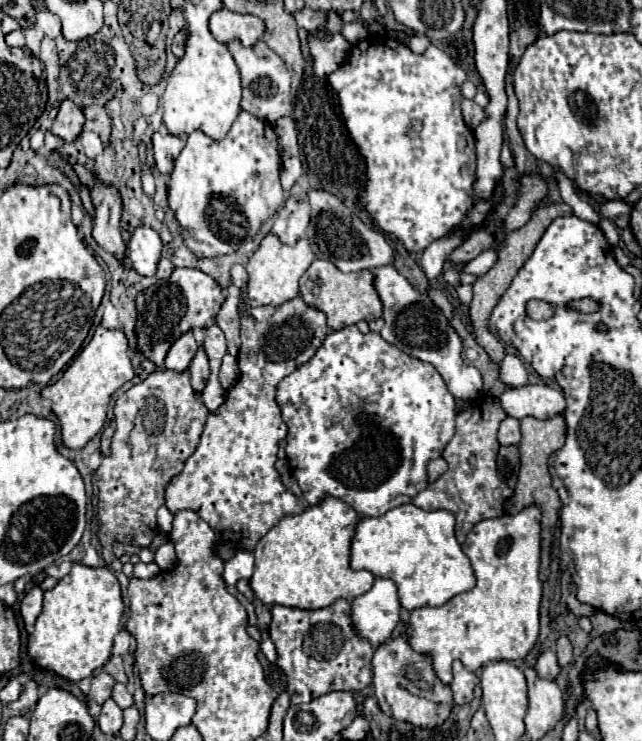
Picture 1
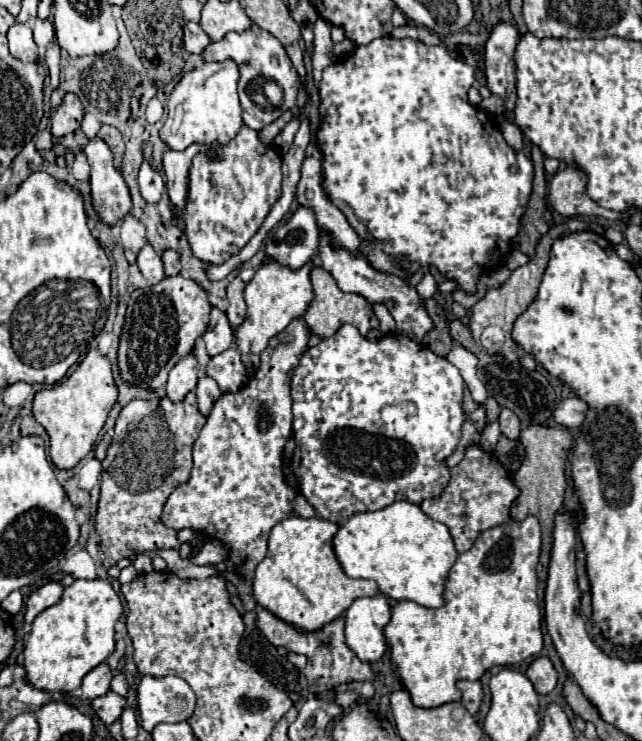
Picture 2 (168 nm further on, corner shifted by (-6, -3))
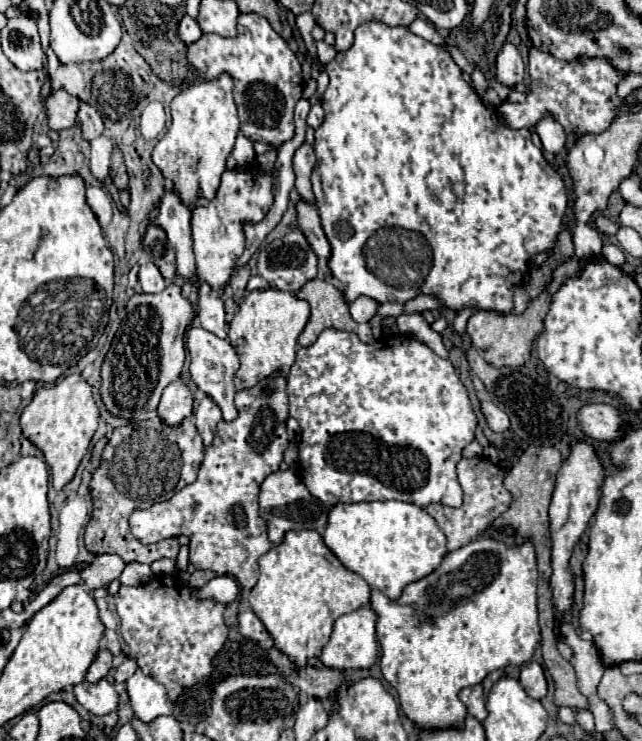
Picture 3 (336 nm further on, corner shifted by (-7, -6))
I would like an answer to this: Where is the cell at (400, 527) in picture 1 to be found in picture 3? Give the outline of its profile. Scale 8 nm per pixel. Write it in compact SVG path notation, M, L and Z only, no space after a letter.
M369 501L369 503L339 503L331 509L327 529L323 533L325 545L341 559L341 563L359 573L371 589L385 593L391 599L397 599L405 585L423 579L431 571L435 571L445 557L445 535L435 525L435 519L417 505L403 501Z

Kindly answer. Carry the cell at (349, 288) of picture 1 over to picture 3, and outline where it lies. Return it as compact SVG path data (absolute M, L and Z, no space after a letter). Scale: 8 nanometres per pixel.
M311 279L307 285L303 285L301 291L297 291L299 299L305 299L311 307L311 317L299 335L299 345L309 347L317 341L321 331L333 327L339 331L351 331L355 333L363 343L373 343L375 337L371 333L369 323L355 323L349 315L349 305L343 297L343 293L329 285L323 279Z

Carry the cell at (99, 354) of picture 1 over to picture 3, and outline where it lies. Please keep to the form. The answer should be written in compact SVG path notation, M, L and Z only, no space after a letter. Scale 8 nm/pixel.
M67 375L53 387L37 389L33 401L21 413L23 437L29 439L39 451L43 451L45 463L51 471L53 487L57 491L63 489L73 479L83 455L89 449L91 437L97 429L97 419L99 419L97 399L93 397L91 385L87 381L81 381L79 375Z

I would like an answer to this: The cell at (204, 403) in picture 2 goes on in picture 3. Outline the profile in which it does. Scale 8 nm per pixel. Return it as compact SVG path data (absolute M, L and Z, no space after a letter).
M205 395L201 397L197 409L195 409L195 421L197 421L197 431L203 439L203 445L211 445L213 435L215 435L215 425L221 421L221 411L219 407Z

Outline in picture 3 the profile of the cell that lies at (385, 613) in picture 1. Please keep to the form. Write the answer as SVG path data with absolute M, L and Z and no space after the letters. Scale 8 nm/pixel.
M361 607L353 613L341 615L335 625L329 643L323 649L321 661L331 669L369 669L377 661L377 641L375 641L375 619L377 615L369 607Z

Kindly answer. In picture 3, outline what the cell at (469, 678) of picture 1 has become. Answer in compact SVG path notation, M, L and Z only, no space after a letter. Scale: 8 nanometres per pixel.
M473 685L473 687L465 687L459 693L461 703L467 707L469 715L475 717L477 721L483 721L487 717L487 709L485 709L485 693L481 685Z

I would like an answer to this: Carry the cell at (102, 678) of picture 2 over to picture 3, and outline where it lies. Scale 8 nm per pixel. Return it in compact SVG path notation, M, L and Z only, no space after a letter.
M101 647L99 653L95 655L95 661L93 661L91 667L87 669L85 679L91 681L91 683L95 683L95 681L103 679L103 677L109 673L111 667L113 667L113 655L111 655L109 649L103 649L103 647Z

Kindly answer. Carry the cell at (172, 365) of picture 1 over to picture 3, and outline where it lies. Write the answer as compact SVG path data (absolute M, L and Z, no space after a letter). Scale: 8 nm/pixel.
M175 381L171 383L159 401L157 407L157 415L165 425L181 425L183 419L191 417L193 413L193 395L189 391L189 387L183 381Z

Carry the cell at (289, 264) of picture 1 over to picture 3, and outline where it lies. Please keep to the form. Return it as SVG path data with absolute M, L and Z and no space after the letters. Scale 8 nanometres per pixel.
M269 287L267 291L249 291L241 301L233 323L229 325L229 341L241 361L235 387L247 389L253 387L253 381L261 383L275 373L287 375L295 361L297 337L305 329L307 319L309 303L297 299L295 293L279 291L275 287Z

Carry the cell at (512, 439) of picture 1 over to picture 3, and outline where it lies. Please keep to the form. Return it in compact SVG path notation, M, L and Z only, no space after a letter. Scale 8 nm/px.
M481 401L481 411L485 415L487 425L493 431L507 431L509 429L509 417L507 413L503 413L497 405L493 405L491 401Z

